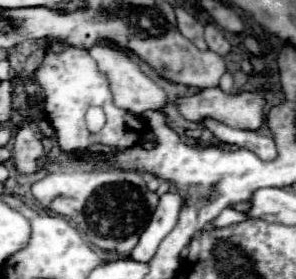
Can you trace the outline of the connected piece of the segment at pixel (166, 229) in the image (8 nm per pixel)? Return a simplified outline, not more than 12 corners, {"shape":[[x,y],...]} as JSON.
{"shape":[[178,192],[160,196],[148,228],[130,258],[148,262],[176,226],[182,202]]}

